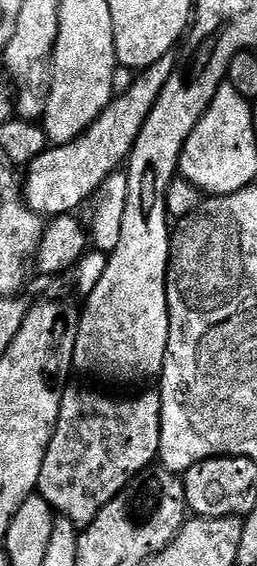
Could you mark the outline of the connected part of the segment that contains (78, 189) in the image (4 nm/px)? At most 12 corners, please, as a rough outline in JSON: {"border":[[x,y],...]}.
{"border":[[179,54],[143,68],[75,141],[22,179],[36,215],[69,215],[131,155]]}

